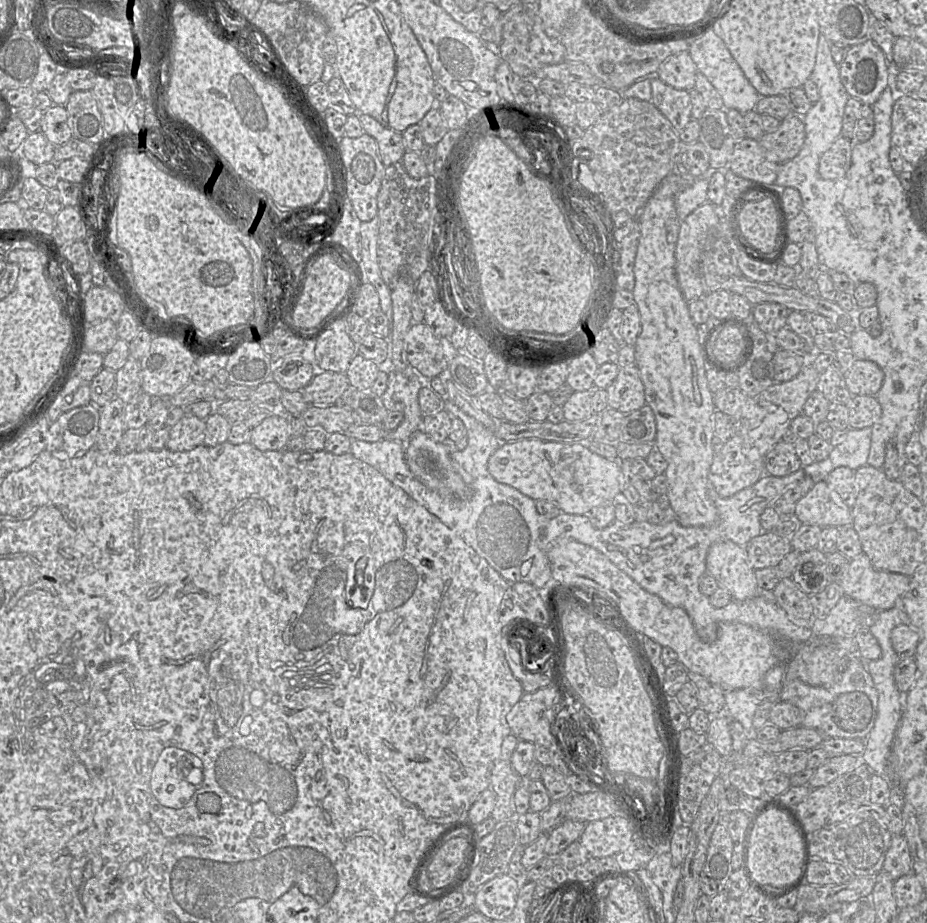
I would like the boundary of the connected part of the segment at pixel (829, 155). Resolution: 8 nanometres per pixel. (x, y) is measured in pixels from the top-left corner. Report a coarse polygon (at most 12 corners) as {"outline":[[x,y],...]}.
{"outline":[[840,136],[821,156],[824,180],[845,176],[853,140]]}

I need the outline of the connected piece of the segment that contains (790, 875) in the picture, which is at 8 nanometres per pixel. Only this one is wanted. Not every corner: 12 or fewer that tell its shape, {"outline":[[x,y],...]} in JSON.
{"outline":[[785,812],[757,819],[747,864],[754,880],[790,888],[807,846]]}

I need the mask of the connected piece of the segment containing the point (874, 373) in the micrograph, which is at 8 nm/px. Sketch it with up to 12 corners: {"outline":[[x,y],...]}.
{"outline":[[856,359],[843,374],[853,396],[876,396],[884,373]]}

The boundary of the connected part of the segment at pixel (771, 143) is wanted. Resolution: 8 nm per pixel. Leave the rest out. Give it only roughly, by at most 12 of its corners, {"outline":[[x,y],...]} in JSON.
{"outline":[[792,113],[759,141],[770,161],[799,153],[803,116]]}

